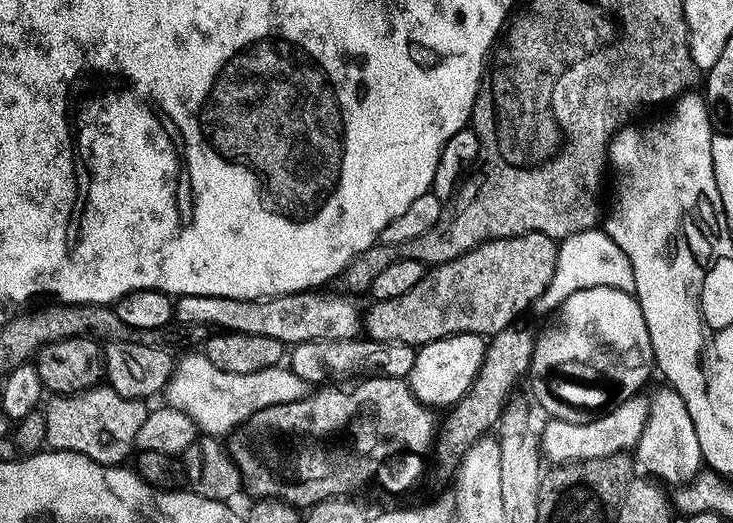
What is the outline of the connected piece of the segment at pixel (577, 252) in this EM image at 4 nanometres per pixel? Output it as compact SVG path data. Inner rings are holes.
M603 230L579 232L559 241L554 278L550 286L546 286L544 293L532 303L531 315L544 316L547 312L555 313L567 296L587 288L613 288L630 293L635 293L636 290L630 258L622 254L620 247Z

